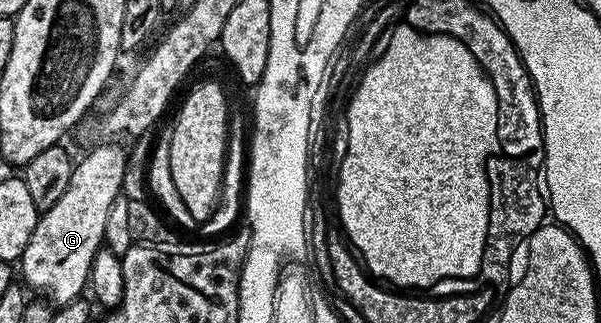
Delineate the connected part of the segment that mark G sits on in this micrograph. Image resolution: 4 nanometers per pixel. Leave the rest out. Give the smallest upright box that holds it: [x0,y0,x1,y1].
[19,142,125,307]

